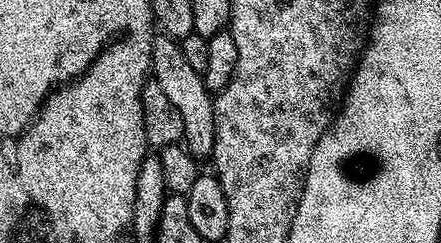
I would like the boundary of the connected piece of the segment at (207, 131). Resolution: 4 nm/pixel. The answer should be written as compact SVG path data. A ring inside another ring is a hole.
M159 34L151 42L150 75L161 86L161 91L173 102L173 107L181 114L185 147L196 158L210 157L215 150L215 102L213 93L203 81L202 72L189 66L185 54L181 54L179 41L172 36Z

